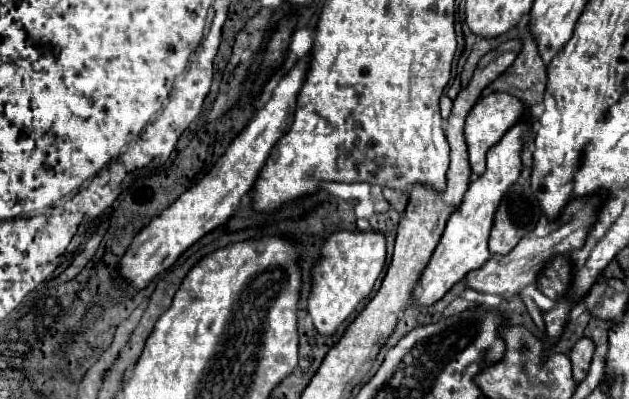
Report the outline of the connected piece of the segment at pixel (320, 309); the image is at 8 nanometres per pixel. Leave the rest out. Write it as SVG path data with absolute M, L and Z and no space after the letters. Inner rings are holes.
M348 232L332 234L322 246L322 258L314 266L314 284L308 298L308 314L322 336L332 336L338 326L370 296L386 260L386 240L382 232Z

